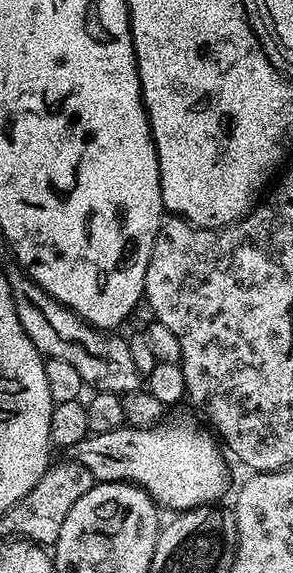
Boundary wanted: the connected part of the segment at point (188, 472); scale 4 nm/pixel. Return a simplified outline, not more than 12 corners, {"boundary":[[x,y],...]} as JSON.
{"boundary":[[186,422],[130,424],[68,448],[97,483],[159,507],[217,503],[219,443]]}

